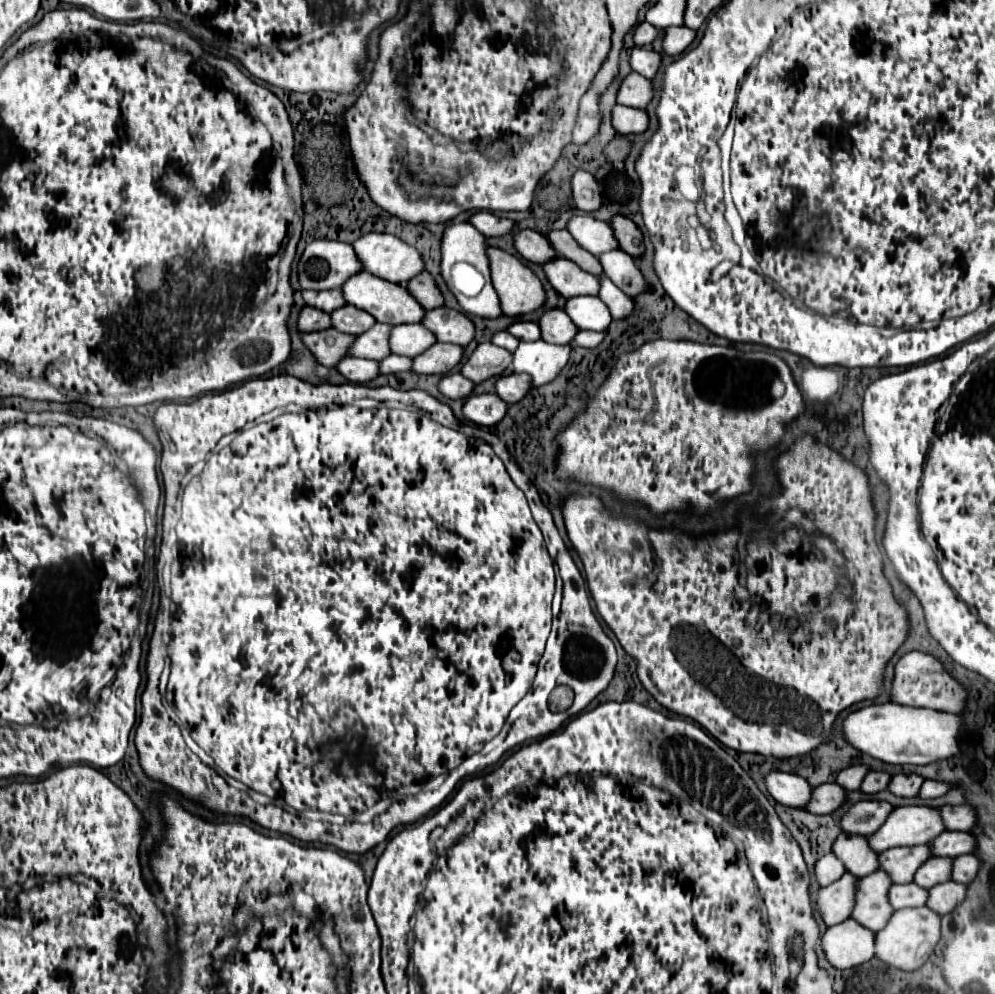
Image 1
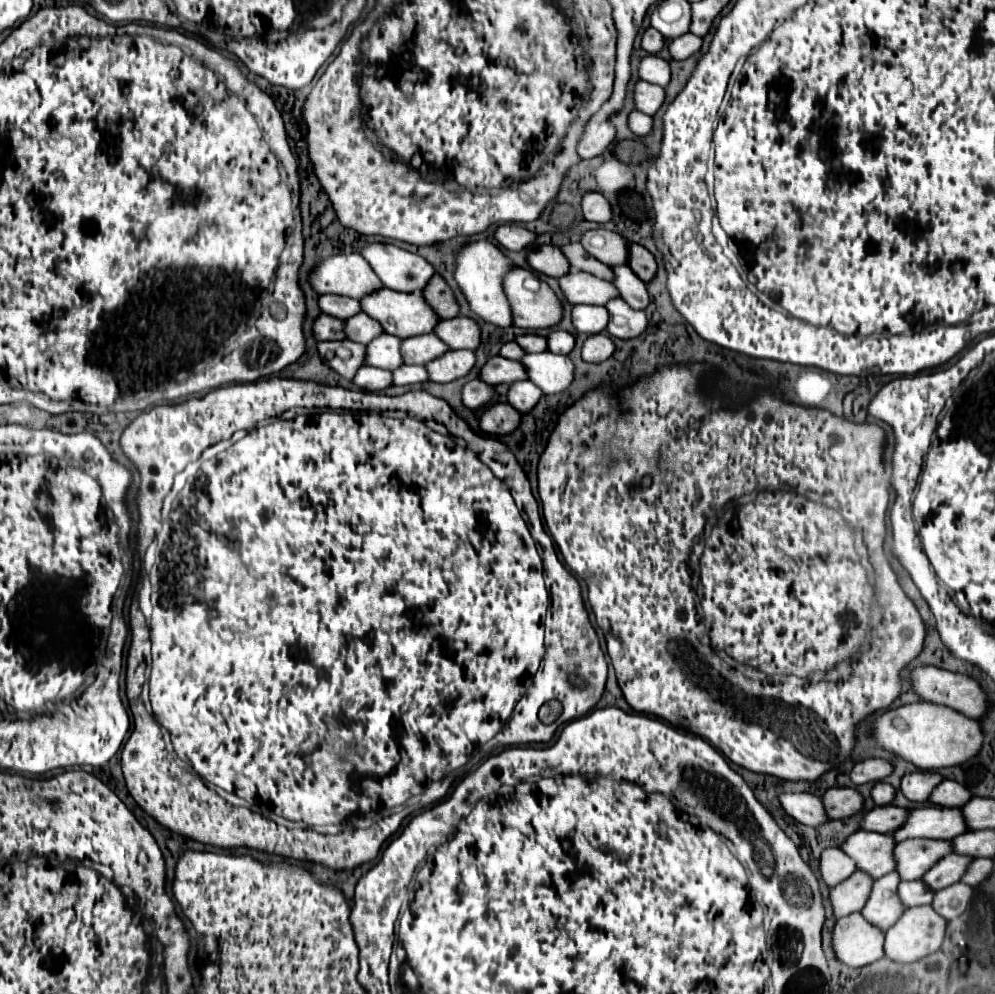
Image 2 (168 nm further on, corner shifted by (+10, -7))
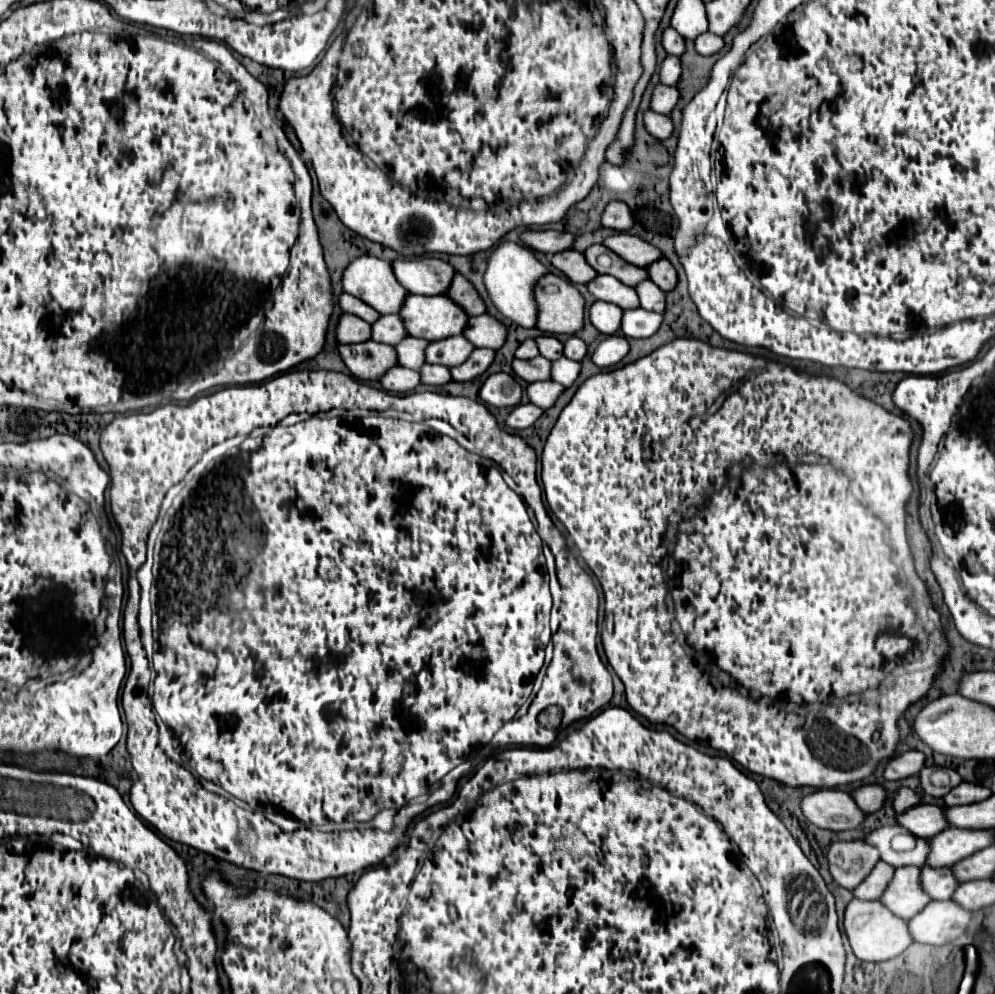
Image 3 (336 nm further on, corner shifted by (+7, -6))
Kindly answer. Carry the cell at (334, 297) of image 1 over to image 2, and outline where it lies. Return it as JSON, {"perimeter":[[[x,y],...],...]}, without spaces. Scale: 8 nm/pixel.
{"perimeter":[[[324,294],[318,298],[318,306],[324,314],[330,314],[334,318],[350,318],[354,314],[360,312],[360,304],[354,298],[346,298],[346,296],[334,296],[334,294]]]}

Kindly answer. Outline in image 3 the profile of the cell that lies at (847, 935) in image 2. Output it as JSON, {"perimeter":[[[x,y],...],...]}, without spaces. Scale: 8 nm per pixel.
{"perimeter":[[[855,897],[845,909],[845,933],[849,937],[853,953],[861,961],[887,961],[903,953],[913,943],[905,919],[893,915],[881,901],[865,901]]]}

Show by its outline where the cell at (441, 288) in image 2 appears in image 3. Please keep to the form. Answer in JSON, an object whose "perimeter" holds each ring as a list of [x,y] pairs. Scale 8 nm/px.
{"perimeter":[[[459,273],[455,275],[455,279],[453,279],[453,283],[451,283],[447,295],[449,295],[457,305],[461,305],[461,307],[467,311],[467,315],[483,315],[483,313],[485,313],[485,303],[483,303],[483,299],[479,297],[477,289],[475,289],[463,275],[459,275]]]}

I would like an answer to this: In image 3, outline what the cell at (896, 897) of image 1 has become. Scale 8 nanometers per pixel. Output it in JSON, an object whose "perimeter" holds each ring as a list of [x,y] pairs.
{"perimeter":[[[923,867],[921,881],[925,891],[931,895],[931,899],[951,899],[955,889],[959,887],[959,881],[955,879],[951,867]]]}

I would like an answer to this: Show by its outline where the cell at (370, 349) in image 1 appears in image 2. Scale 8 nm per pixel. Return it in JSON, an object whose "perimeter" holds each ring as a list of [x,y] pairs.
{"perimeter":[[[386,332],[376,336],[372,342],[366,344],[364,364],[376,366],[376,368],[384,368],[384,370],[398,368],[402,364],[400,338],[392,336],[392,334],[386,334]]]}

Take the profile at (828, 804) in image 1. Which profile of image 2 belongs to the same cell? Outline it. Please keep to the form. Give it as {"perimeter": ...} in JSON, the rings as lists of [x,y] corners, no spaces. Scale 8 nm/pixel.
{"perimeter":[[[830,788],[822,796],[824,810],[830,820],[848,818],[862,808],[862,796],[852,788]]]}

